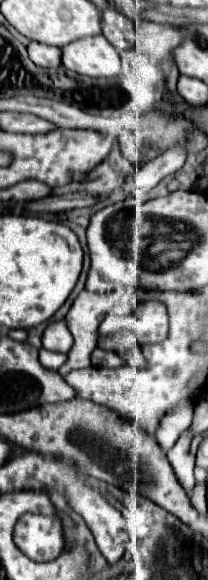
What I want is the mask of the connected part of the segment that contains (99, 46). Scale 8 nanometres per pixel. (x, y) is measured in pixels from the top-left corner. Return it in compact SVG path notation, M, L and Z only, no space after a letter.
M83 37L63 47L63 67L87 77L117 77L123 71L117 49L103 37Z

